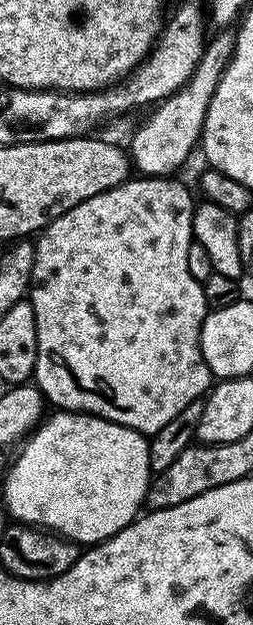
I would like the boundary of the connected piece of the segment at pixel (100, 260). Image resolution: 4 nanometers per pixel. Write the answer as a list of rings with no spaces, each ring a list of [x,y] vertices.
[[[135,176],[122,185],[112,187],[100,195],[92,195],[92,199],[84,199],[84,203],[76,203],[72,211],[64,211],[33,242],[34,266],[30,272],[30,288],[28,300],[36,315],[36,367],[33,380],[42,391],[51,406],[71,413],[91,413],[94,417],[103,417],[112,423],[120,423],[124,427],[136,430],[143,435],[153,435],[165,427],[188,403],[205,398],[212,385],[212,374],[202,354],[202,324],[208,312],[206,296],[202,290],[202,282],[192,279],[192,271],[188,271],[188,247],[194,240],[194,206],[196,198],[182,181],[174,181],[173,176],[148,177]]]

